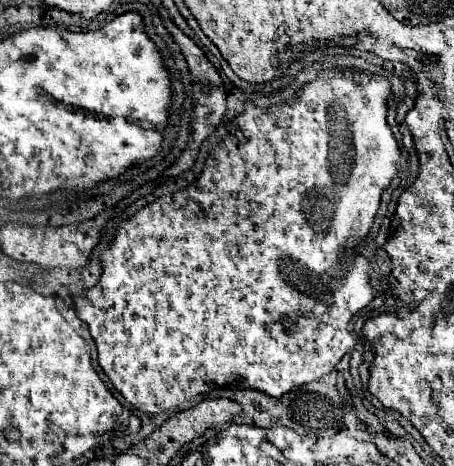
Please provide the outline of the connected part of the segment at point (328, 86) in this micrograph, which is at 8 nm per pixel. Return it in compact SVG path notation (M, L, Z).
M325 70L319 78L299 90L291 104L286 102L271 112L259 110L255 104L245 104L245 112L229 124L229 134L225 136L221 150L215 150L207 158L205 168L195 184L177 194L155 200L151 206L143 208L119 226L113 244L101 254L103 274L99 284L81 296L75 296L75 306L77 316L87 322L97 344L99 366L131 406L147 414L176 411L185 408L188 401L197 400L201 394L211 392L213 386L257 388L273 398L279 398L293 386L307 384L329 374L355 346L357 340L347 330L347 324L355 312L365 308L377 296L369 284L367 258L357 254L355 248L365 242L379 210L381 192L391 184L393 176L397 174L397 164L401 162L397 140L385 120L389 92L391 86L385 78L377 78L367 72Z

